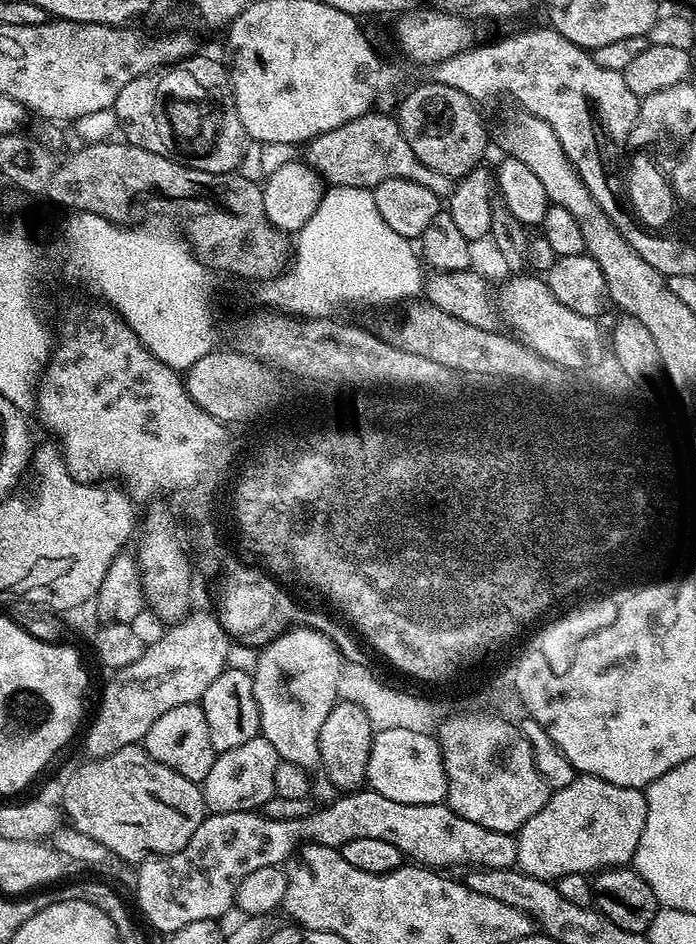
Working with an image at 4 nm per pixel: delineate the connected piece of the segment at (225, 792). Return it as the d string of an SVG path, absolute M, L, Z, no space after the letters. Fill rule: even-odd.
M261 735L250 738L250 742L242 742L242 746L234 746L234 750L219 753L202 785L205 809L218 814L263 809L264 803L276 795L274 770L281 762L274 746L270 746L270 742Z

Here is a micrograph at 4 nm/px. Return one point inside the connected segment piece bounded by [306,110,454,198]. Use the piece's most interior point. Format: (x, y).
(363, 152)

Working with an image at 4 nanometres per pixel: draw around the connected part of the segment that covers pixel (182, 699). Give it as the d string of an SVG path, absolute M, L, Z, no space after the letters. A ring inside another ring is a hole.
M189 611L183 619L177 620L164 629L166 629L165 632L153 644L151 641L145 647L142 658L138 658L138 662L119 669L113 675L116 677L105 686L104 693L100 696L100 709L97 710L96 717L93 718L92 725L89 726L88 733L84 736L84 748L88 751L89 757L114 754L131 744L139 745L150 730L150 726L158 718L162 718L166 710L174 710L174 706L199 702L210 687L210 682L214 682L214 678L218 678L218 674L224 672L229 663L230 637L211 611Z

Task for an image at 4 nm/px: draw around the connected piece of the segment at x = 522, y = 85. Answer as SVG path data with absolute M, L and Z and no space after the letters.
M551 26L543 27L528 28L525 32L504 36L493 44L477 43L465 52L446 58L440 64L431 65L431 79L437 84L462 90L462 94L466 94L474 102L481 102L480 100L486 99L487 96L509 96L510 99L517 100L523 111L542 118L542 122L550 126L566 158L580 176L583 172L588 172L588 168L592 168L592 160L602 160L601 152L596 149L596 144L592 144L592 136L596 136L600 128L608 128L604 120L588 120L588 104L584 104L584 96L588 96L588 92L600 92L600 96L592 96L592 100L620 100L620 108L624 108L624 120L620 120L620 124L624 124L624 128L608 128L608 136L612 136L612 132L624 132L627 136L630 134L640 115L641 97L634 95L630 86L626 86L623 72L602 70L602 66L598 66L585 49L562 38L562 34L555 32Z

